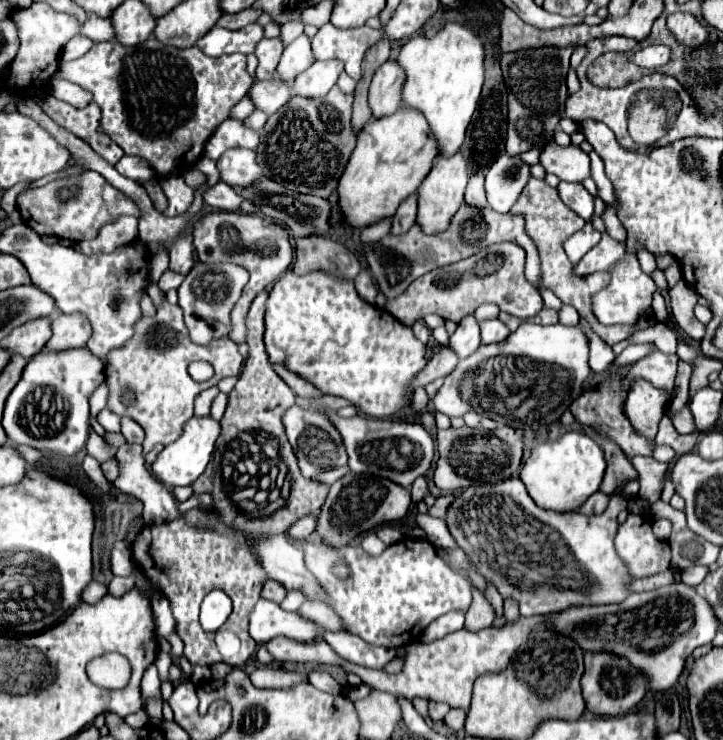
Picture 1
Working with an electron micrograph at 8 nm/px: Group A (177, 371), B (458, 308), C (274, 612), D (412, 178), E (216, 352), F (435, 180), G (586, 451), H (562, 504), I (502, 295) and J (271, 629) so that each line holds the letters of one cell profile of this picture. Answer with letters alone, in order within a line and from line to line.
A E
B I
C J
D
F
G H

